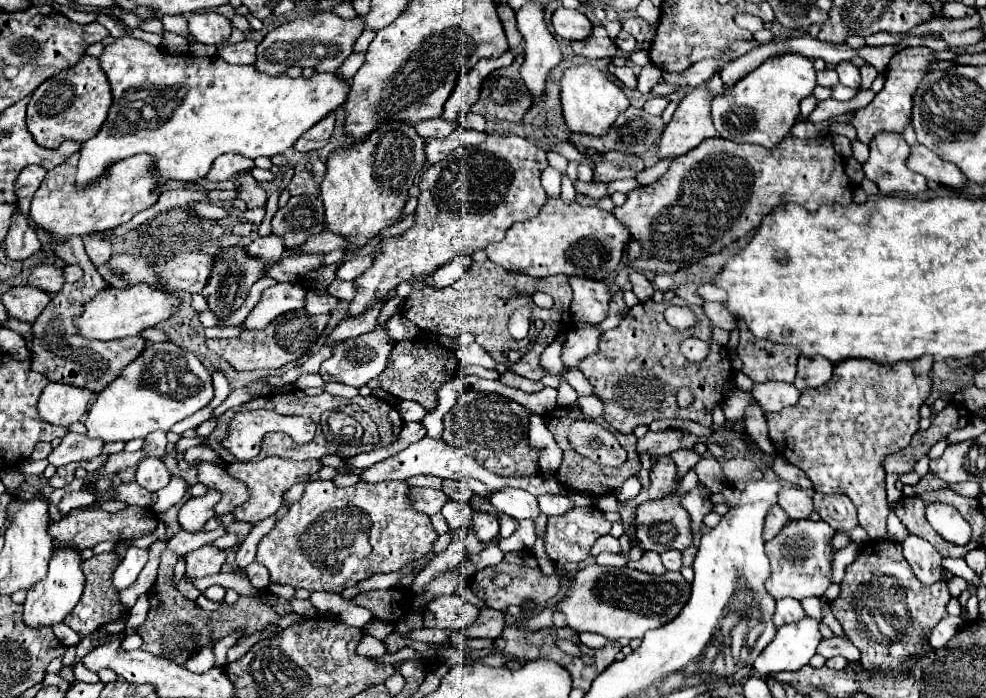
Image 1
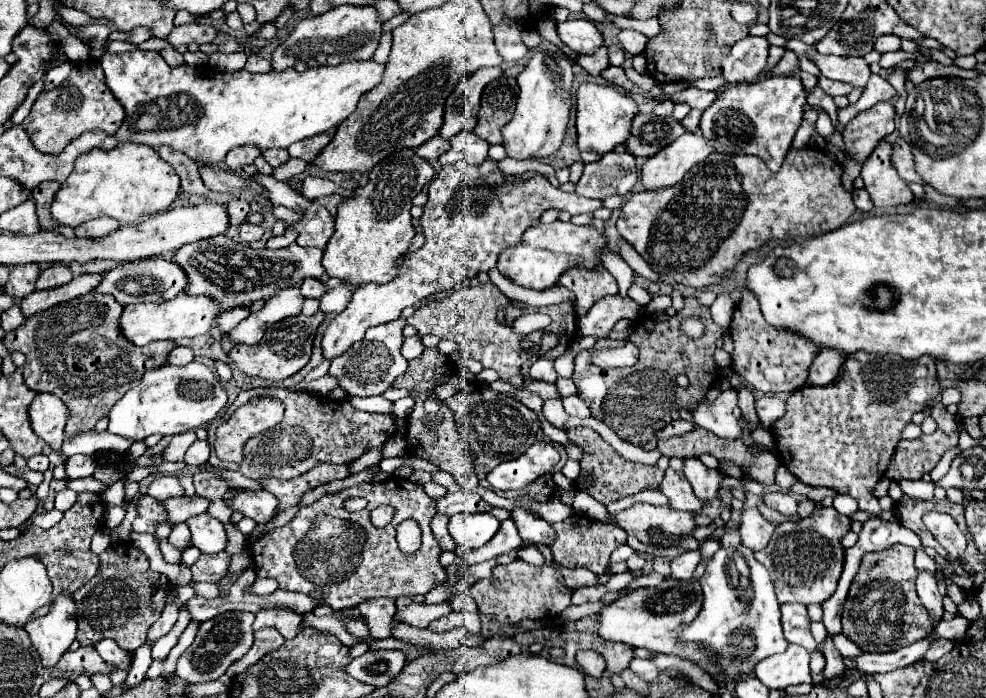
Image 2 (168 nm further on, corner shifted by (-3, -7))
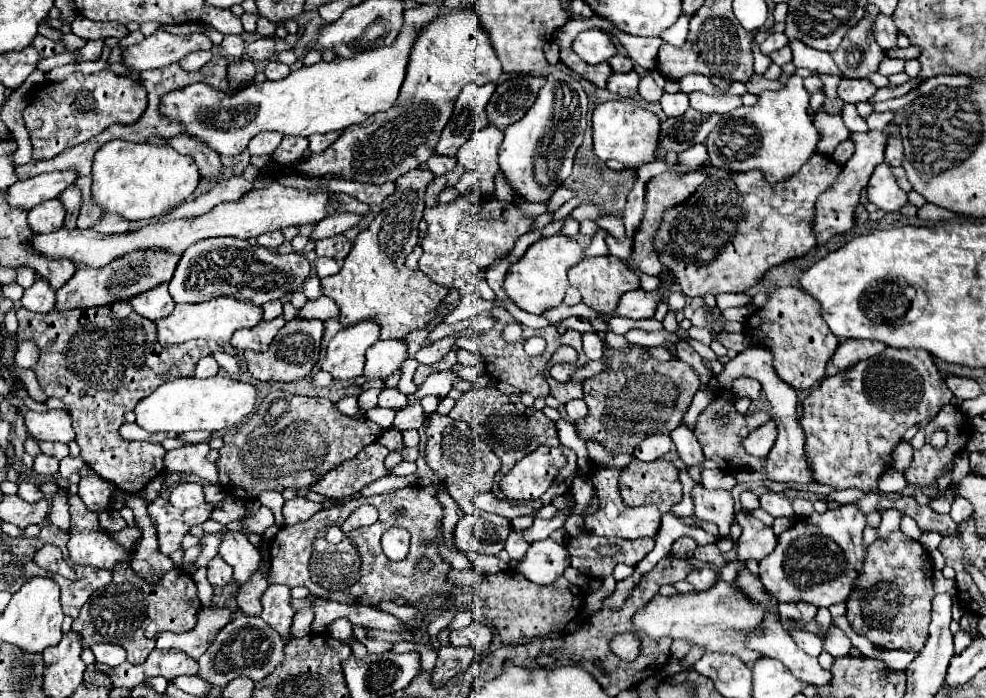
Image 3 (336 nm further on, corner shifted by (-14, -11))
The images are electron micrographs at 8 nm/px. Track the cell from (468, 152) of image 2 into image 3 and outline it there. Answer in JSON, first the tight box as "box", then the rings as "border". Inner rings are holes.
{"box":[456,124,504,194],"border":[[[488,124],[476,130],[458,150],[456,158],[466,170],[478,172],[480,192],[494,194],[494,178],[498,174],[498,148],[504,140],[504,132]]]}

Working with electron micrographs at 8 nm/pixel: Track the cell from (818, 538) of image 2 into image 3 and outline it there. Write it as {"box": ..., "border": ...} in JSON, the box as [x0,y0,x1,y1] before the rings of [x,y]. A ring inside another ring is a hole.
{"box":[760,504,866,606],"border":[[[856,504],[840,506],[824,514],[812,512],[804,520],[796,520],[792,528],[778,536],[776,550],[760,560],[760,578],[764,588],[778,602],[806,600],[816,606],[832,606],[846,602],[866,558],[862,530],[866,516]]]}

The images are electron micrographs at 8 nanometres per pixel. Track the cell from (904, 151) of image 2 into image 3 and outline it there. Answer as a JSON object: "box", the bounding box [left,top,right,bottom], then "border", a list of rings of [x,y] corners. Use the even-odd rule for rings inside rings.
{"box":[884,136,904,166],"border":[[[890,136],[890,138],[886,140],[886,152],[884,152],[886,162],[888,162],[890,166],[900,166],[900,164],[902,164],[902,156],[904,156],[904,152],[902,152],[902,142],[900,142],[900,138]]]}

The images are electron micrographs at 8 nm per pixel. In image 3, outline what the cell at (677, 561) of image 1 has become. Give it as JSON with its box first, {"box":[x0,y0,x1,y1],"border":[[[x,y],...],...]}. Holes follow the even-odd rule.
{"box":[686,568,716,592],"border":[[[708,568],[690,572],[690,576],[688,576],[686,580],[688,580],[698,592],[704,592],[704,590],[708,590],[708,588],[712,588],[712,586],[716,584],[716,576],[714,576],[714,572],[708,570]]]}

